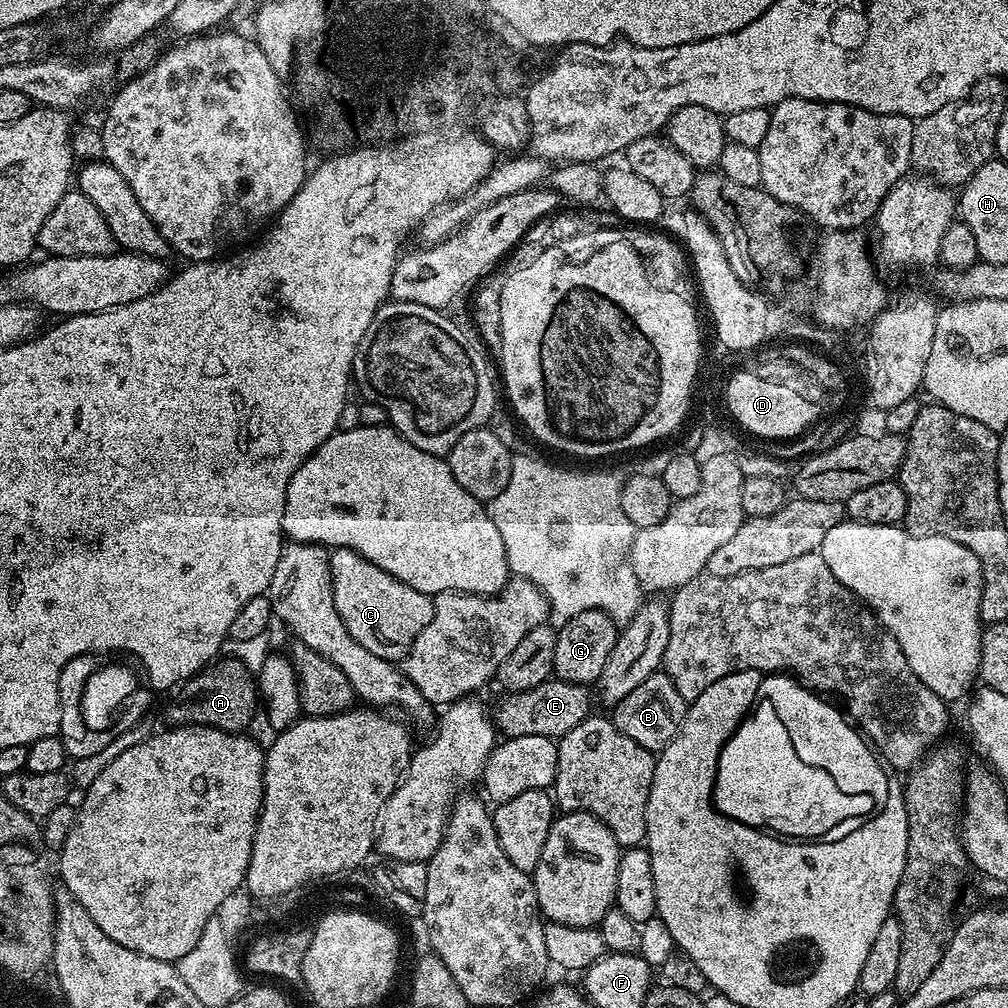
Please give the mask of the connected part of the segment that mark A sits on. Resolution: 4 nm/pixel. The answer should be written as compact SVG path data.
M217 659L184 681L175 693L176 700L168 704L169 725L197 724L223 732L243 733L248 730L256 716L256 708L258 712L258 684L253 669L251 672L240 660L224 659Z

